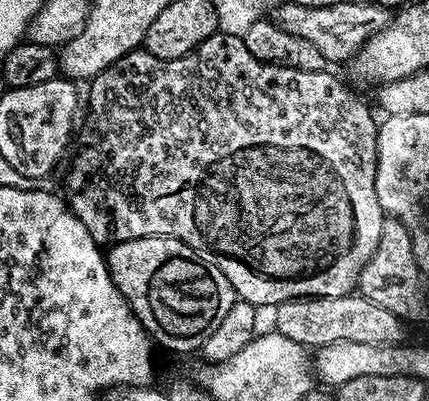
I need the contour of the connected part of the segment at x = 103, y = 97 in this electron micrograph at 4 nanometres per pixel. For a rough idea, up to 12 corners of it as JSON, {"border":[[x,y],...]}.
{"border":[[211,33],[92,78],[64,181],[275,307],[360,284],[378,121]]}

